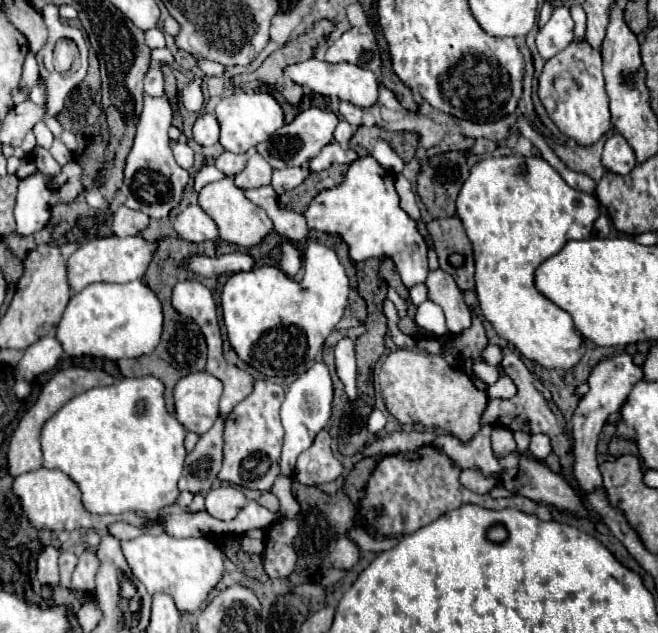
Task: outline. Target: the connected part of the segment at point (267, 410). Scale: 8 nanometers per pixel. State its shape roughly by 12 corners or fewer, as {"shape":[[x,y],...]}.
{"shape":[[258,380],[226,418],[218,480],[270,490],[284,388]]}

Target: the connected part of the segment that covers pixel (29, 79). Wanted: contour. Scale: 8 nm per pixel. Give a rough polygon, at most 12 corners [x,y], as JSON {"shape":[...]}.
{"shape":[[30,52],[24,62],[20,86],[34,86],[38,64]]}

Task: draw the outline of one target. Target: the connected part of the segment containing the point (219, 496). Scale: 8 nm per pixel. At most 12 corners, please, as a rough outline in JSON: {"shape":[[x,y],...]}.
{"shape":[[234,486],[212,488],[206,512],[232,520],[246,504]]}

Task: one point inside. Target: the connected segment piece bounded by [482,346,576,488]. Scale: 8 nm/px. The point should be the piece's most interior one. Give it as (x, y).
(528, 411)

